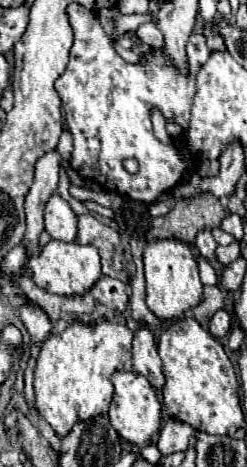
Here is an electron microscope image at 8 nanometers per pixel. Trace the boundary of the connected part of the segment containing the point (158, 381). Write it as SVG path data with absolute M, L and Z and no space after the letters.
M145 323L139 325L133 337L133 371L147 377L155 389L161 389L165 383L153 333Z

